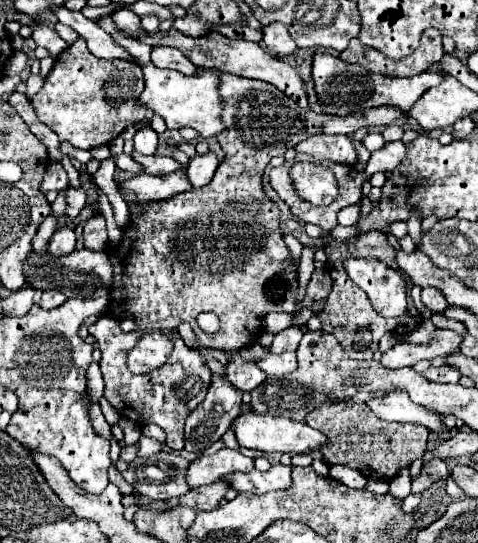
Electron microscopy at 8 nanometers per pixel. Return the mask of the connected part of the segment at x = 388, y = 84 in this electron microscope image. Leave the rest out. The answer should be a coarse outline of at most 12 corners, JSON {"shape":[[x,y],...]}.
{"shape":[[313,56],[319,102],[335,114],[373,106],[409,110],[445,78],[431,64],[411,78]]}

